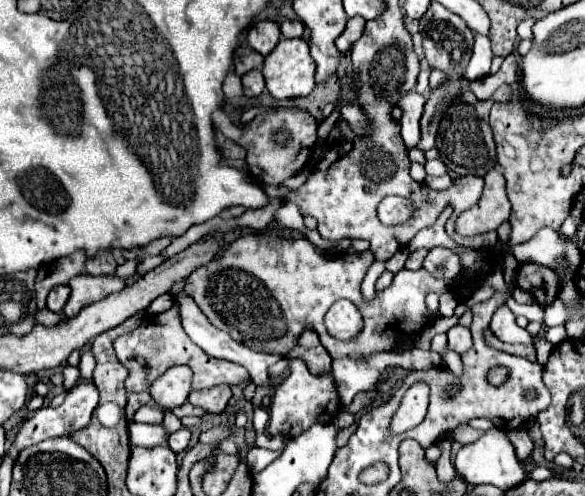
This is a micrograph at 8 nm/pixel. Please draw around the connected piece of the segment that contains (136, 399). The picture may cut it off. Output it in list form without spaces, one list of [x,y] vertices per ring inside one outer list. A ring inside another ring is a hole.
[[[140,392],[140,393],[129,393],[128,400],[125,407],[125,414],[128,423],[132,423],[134,421],[133,415],[135,412],[143,405],[146,405],[149,401],[151,401],[151,396],[148,392]]]

